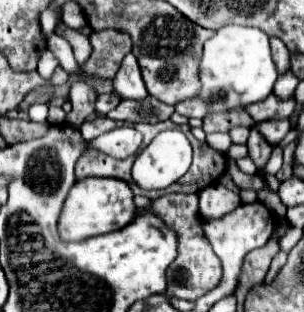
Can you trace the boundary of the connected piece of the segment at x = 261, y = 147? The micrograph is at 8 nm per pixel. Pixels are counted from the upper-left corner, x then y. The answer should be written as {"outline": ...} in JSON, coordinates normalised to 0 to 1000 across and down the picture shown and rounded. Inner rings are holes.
{"outline":[[[826,410],[826,436],[819,436],[819,449],[813,449],[813,474],[819,474],[819,506],[826,506],[826,513],[839,519],[839,532],[845,532],[845,558],[872,571],[865,538],[872,538],[885,500],[891,500],[891,481],[898,481],[898,474],[878,468],[878,455],[865,449],[865,436],[859,436],[839,410]]]}

